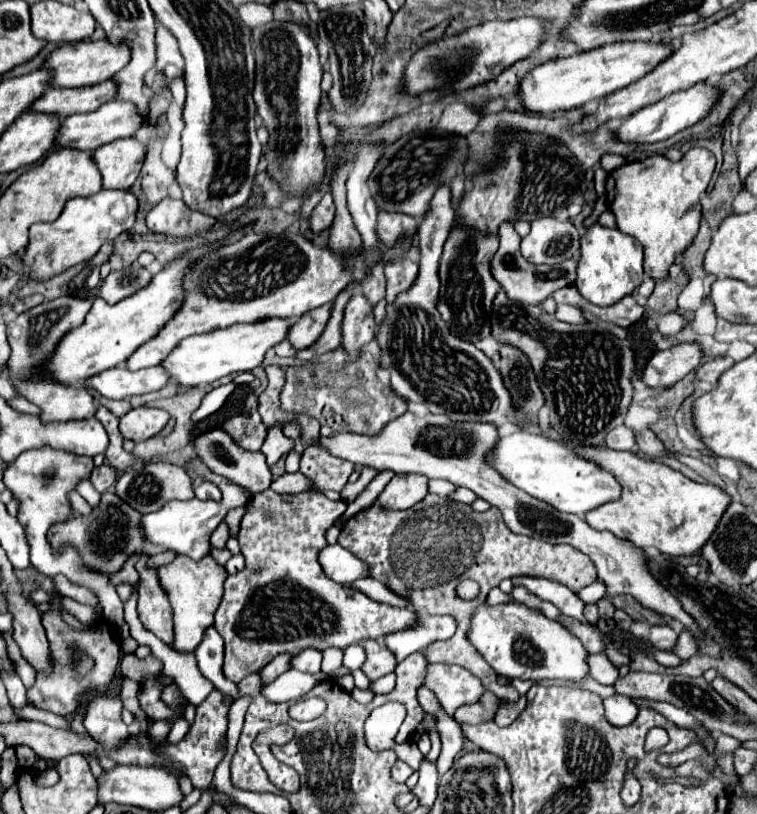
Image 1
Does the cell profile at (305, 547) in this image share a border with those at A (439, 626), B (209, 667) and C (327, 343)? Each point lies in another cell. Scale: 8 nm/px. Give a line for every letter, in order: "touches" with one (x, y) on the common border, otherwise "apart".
A: touches (402, 630)
B: touches (223, 656)
C: apart

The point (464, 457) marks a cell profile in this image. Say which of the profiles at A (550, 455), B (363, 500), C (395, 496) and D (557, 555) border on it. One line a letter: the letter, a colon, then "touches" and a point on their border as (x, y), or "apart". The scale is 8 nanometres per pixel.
A: touches (522, 489)
B: touches (388, 470)
C: touches (413, 473)
D: touches (546, 541)

